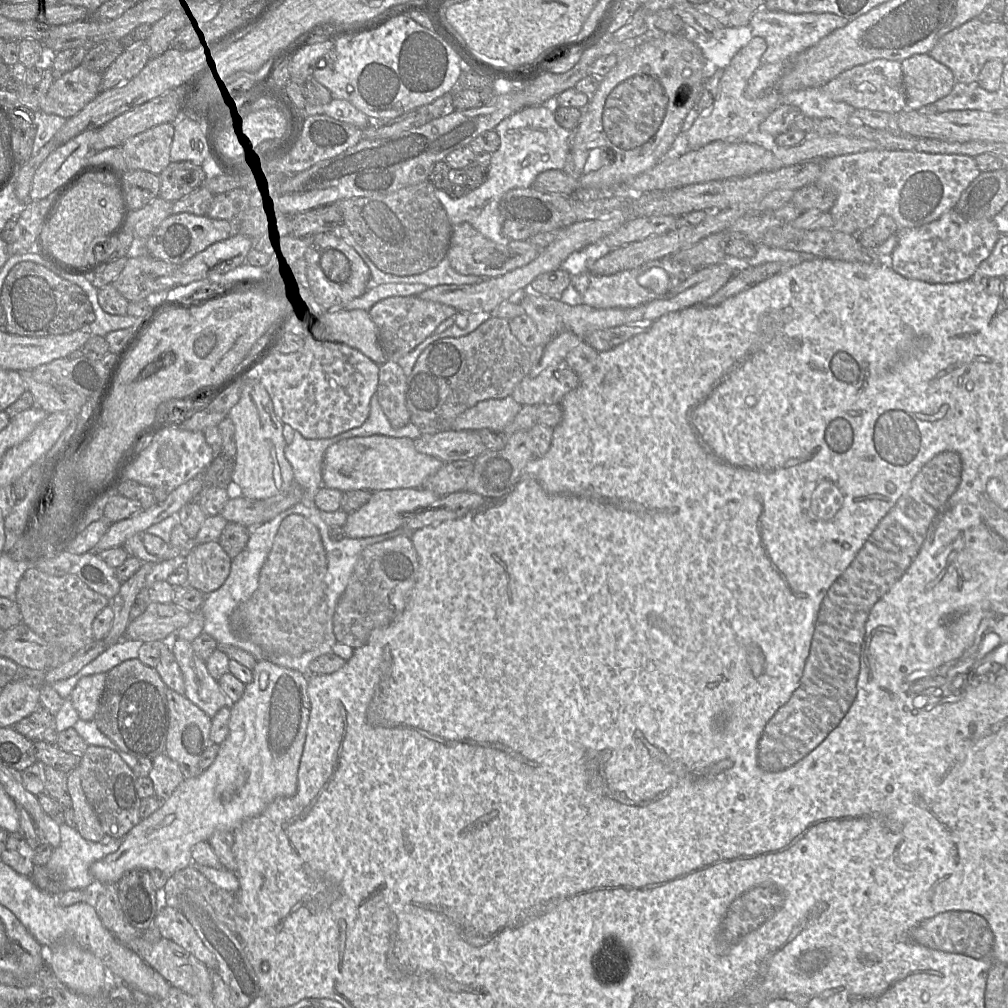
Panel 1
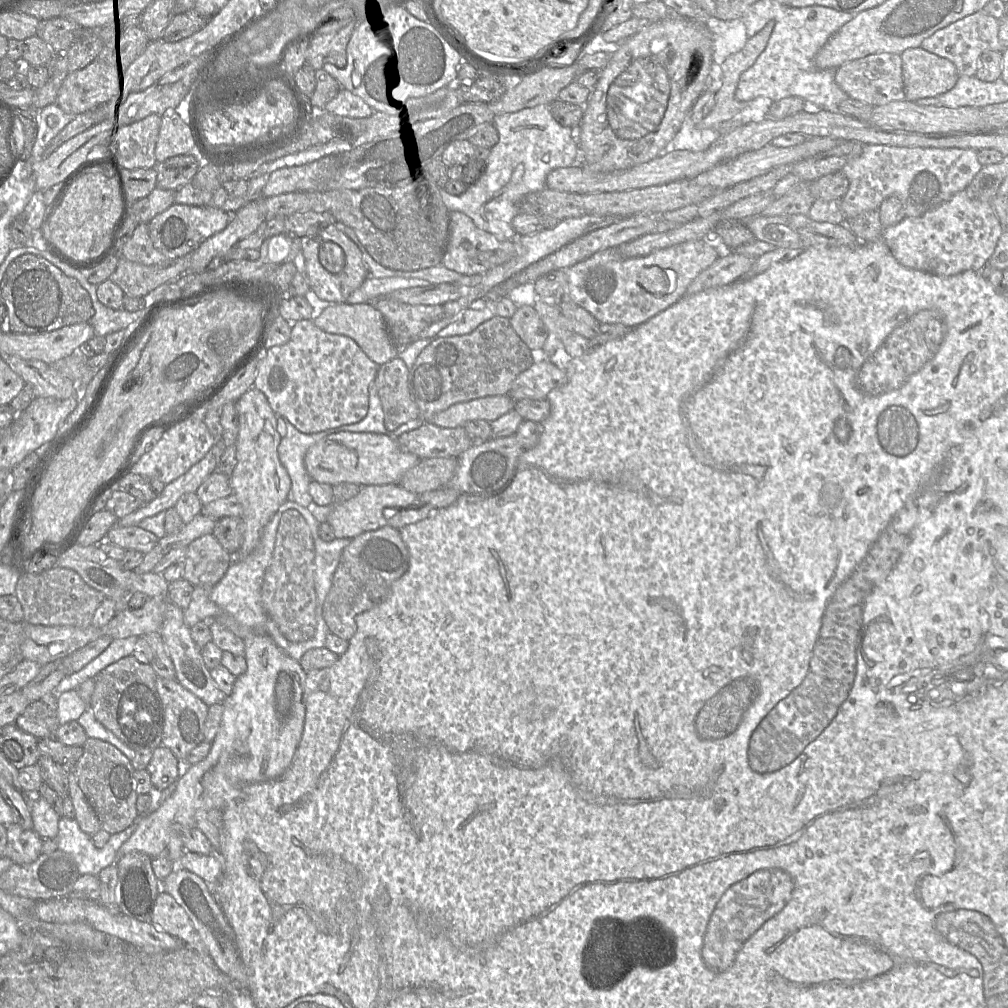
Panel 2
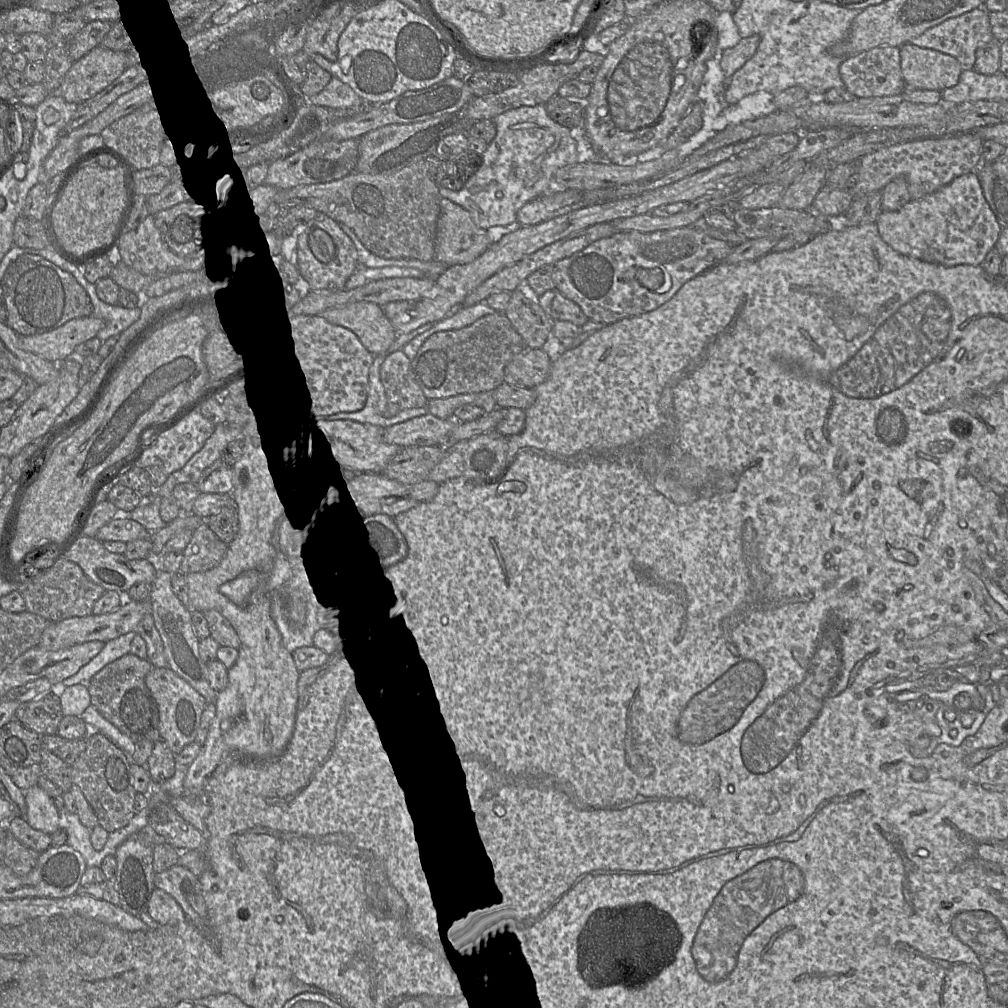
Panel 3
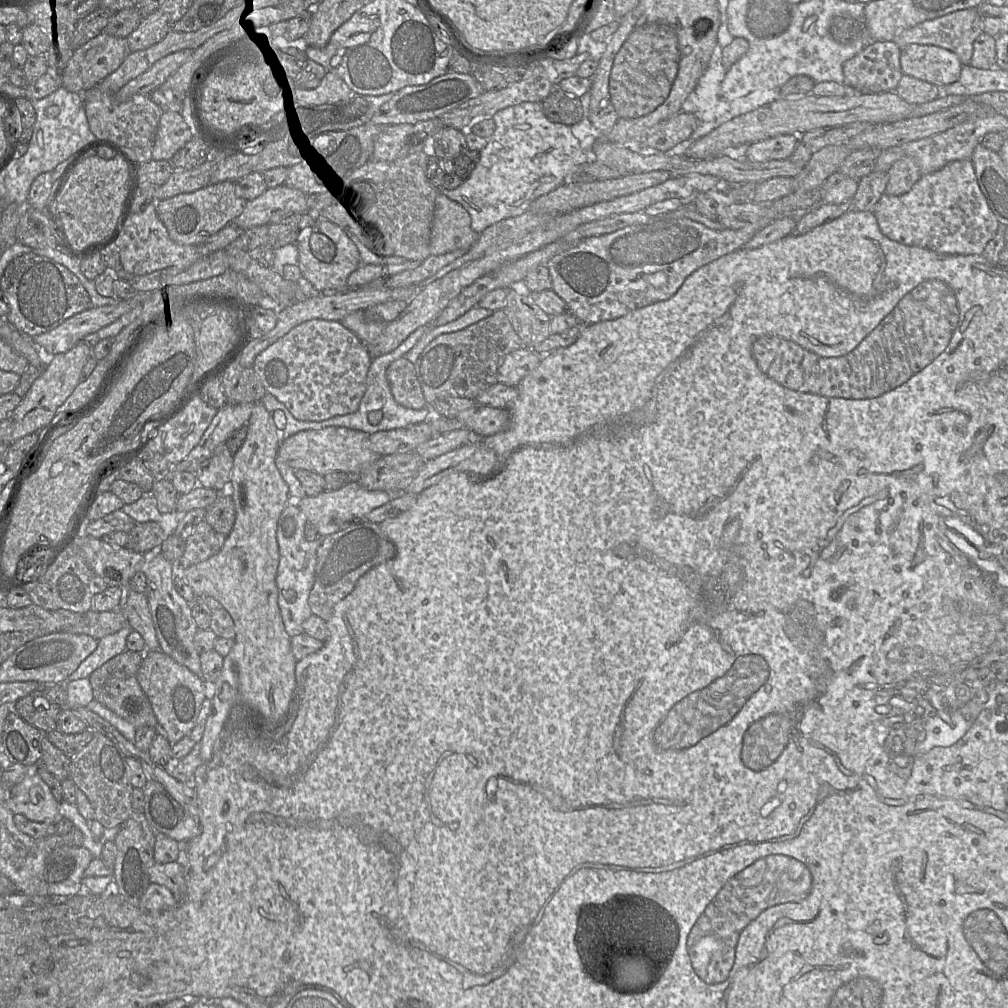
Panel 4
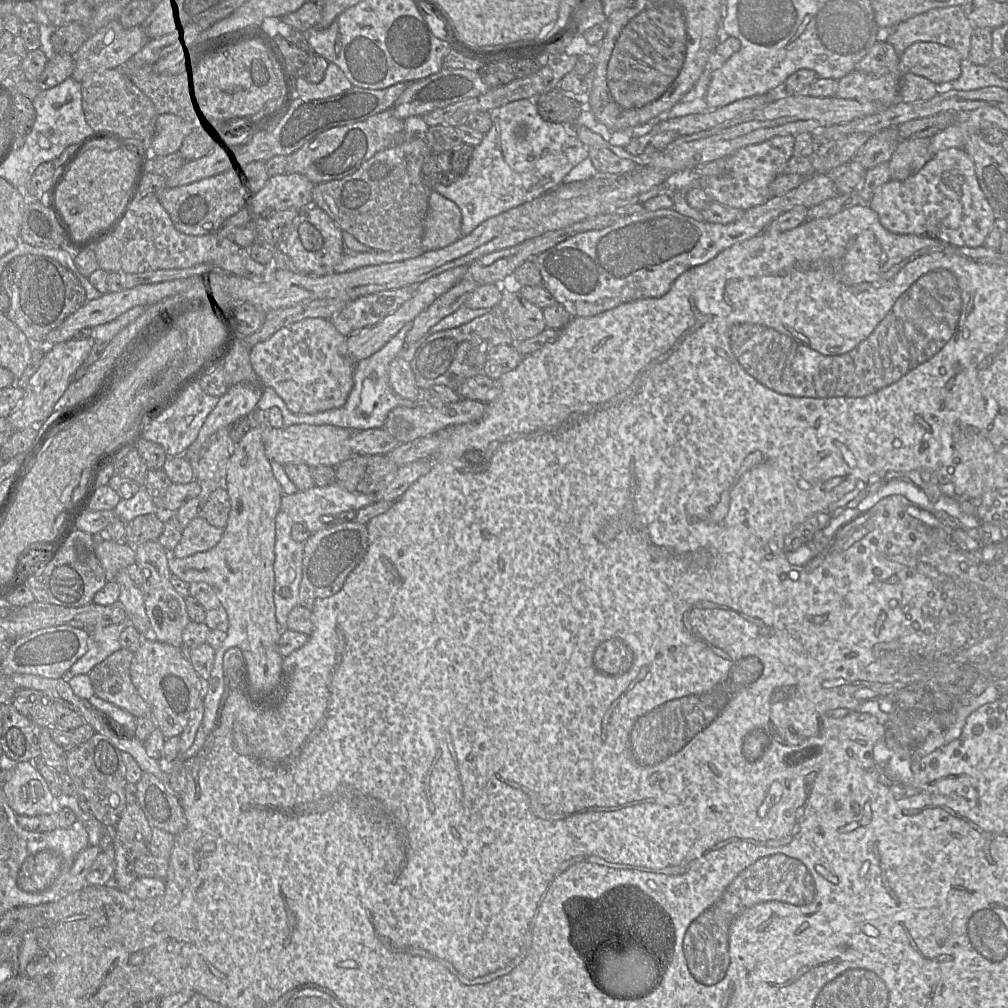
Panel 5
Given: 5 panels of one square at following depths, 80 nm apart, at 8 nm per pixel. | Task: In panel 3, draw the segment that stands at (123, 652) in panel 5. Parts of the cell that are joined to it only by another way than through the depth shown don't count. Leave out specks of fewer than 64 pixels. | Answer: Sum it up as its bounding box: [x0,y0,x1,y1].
[89,653,161,743]

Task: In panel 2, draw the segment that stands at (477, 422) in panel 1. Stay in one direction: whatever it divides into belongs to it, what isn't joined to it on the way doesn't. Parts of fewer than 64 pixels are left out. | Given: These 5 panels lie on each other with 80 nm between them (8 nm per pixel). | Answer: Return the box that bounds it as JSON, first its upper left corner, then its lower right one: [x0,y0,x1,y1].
[432,395,515,428]

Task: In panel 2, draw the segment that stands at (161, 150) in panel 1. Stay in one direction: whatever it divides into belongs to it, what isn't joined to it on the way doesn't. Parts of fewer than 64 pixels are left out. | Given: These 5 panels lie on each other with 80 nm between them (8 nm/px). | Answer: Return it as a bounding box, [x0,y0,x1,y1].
[106,114,162,171]

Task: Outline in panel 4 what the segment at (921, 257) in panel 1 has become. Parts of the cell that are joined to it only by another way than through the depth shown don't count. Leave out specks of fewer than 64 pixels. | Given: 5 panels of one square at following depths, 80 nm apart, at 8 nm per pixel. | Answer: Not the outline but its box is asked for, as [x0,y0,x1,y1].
[874,159,999,255]

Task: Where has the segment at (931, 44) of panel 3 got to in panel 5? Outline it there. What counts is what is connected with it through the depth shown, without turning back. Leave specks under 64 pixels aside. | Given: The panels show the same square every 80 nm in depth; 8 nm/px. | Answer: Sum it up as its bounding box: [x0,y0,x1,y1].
[881,6,975,60]

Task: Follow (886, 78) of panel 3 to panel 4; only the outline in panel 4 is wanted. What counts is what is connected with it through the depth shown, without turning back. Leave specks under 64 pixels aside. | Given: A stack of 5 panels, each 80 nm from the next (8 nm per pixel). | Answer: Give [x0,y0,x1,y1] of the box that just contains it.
[843,41,903,94]

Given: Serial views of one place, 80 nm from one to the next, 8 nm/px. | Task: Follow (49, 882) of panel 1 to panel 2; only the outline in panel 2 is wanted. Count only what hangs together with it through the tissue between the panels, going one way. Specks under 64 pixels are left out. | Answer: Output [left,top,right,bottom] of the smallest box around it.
[58,816,138,876]

